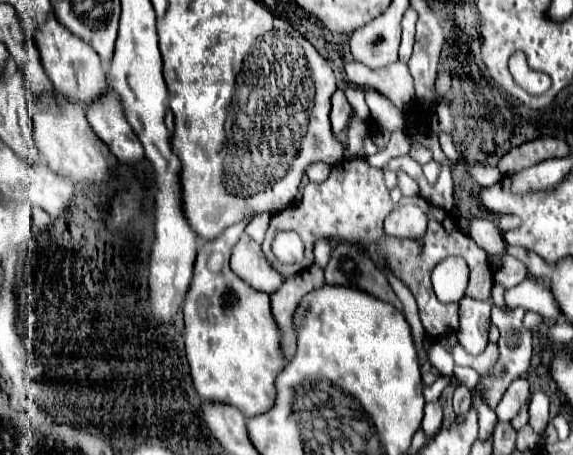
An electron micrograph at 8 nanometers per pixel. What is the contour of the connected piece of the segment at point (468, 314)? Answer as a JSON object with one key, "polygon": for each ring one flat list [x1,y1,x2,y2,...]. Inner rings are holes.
{"polygon":[[474,298,460,300,460,328,456,336,468,354,478,356,484,352,488,344,490,310,492,302,474,300]]}

